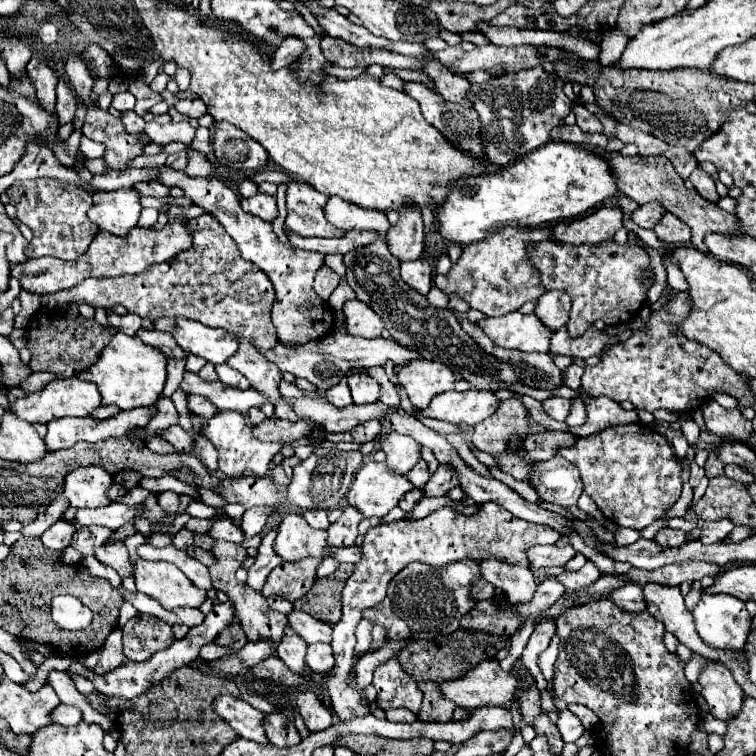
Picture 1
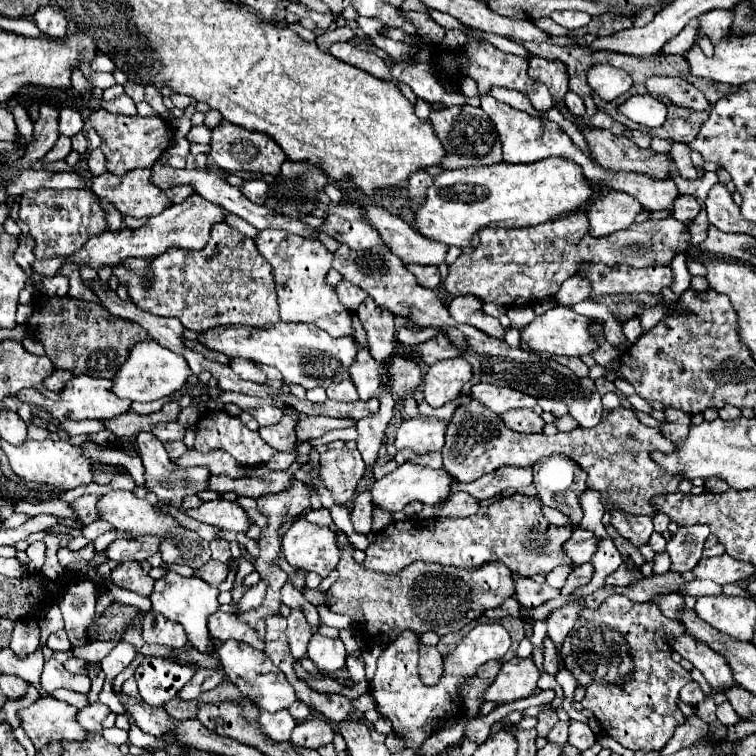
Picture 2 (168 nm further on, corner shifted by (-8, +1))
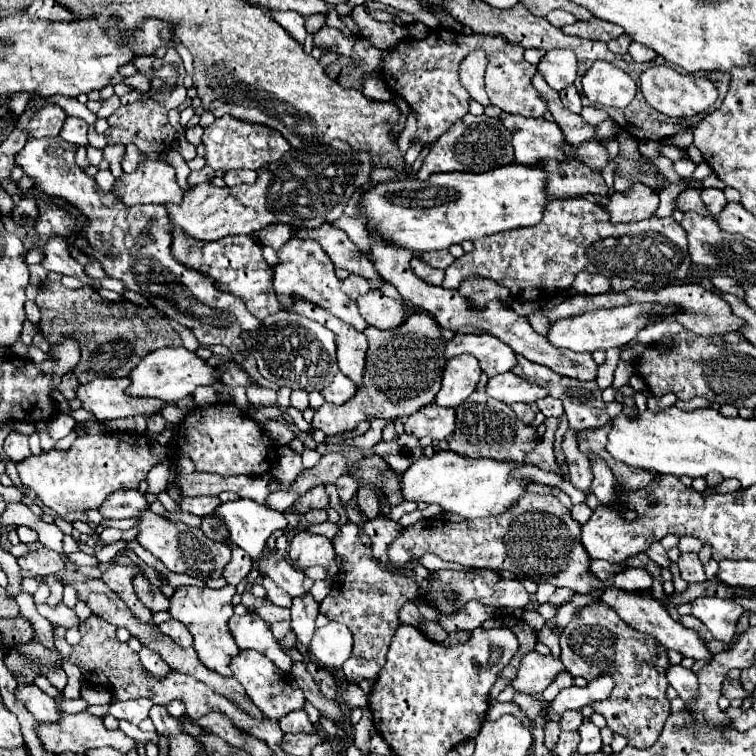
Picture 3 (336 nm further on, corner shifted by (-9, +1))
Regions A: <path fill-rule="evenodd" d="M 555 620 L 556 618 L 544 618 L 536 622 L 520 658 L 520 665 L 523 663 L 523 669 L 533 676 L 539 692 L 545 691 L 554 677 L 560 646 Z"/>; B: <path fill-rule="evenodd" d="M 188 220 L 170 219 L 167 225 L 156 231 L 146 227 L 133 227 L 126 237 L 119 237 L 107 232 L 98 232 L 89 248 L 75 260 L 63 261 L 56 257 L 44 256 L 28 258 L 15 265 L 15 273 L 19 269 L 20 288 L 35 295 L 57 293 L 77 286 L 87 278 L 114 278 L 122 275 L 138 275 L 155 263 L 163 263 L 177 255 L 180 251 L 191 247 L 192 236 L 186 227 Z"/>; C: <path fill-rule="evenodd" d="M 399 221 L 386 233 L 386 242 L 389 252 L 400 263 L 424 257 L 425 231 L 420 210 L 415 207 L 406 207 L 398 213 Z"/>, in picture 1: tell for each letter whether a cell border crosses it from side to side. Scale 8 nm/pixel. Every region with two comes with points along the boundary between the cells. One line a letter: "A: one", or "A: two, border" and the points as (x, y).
A: two, border (556, 634), (536, 658), (536, 664), (542, 676), (548, 682)
B: one
C: one

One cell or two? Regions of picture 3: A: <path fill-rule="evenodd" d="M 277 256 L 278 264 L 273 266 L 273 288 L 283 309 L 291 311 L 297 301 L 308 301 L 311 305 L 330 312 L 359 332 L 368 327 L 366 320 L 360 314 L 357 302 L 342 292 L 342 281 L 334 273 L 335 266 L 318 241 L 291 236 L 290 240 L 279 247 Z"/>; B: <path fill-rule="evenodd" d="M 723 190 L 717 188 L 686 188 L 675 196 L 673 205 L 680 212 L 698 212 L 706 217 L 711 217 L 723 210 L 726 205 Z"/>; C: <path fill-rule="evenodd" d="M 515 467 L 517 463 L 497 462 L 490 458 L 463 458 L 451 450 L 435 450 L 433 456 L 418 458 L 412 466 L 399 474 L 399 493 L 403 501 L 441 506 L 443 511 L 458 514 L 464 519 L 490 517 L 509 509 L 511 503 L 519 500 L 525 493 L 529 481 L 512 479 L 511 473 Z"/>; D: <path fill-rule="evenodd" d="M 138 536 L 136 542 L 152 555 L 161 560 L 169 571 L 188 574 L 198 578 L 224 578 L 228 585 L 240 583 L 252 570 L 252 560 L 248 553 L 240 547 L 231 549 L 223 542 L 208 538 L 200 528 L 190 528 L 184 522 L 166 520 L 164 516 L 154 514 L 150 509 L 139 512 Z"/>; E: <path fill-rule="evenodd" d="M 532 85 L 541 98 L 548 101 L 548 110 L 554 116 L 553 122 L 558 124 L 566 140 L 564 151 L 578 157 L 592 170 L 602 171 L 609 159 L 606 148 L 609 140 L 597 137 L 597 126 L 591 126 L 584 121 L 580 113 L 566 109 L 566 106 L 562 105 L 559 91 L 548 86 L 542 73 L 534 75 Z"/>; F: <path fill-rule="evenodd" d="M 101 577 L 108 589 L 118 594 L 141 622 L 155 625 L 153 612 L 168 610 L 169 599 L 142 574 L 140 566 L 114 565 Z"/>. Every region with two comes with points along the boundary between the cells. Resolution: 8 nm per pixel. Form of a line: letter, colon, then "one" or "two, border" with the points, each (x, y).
A: one
B: two, border (701, 190), (700, 199), (702, 205), (712, 215)
C: one
D: two, border (232, 549), (229, 559), (222, 567), (221, 576)
E: two, border (566, 143), (578, 146), (585, 141), (593, 140), (605, 147)
F: two, border (141, 573), (139, 572), (131, 580), (131, 585), (135, 595), (152, 613)

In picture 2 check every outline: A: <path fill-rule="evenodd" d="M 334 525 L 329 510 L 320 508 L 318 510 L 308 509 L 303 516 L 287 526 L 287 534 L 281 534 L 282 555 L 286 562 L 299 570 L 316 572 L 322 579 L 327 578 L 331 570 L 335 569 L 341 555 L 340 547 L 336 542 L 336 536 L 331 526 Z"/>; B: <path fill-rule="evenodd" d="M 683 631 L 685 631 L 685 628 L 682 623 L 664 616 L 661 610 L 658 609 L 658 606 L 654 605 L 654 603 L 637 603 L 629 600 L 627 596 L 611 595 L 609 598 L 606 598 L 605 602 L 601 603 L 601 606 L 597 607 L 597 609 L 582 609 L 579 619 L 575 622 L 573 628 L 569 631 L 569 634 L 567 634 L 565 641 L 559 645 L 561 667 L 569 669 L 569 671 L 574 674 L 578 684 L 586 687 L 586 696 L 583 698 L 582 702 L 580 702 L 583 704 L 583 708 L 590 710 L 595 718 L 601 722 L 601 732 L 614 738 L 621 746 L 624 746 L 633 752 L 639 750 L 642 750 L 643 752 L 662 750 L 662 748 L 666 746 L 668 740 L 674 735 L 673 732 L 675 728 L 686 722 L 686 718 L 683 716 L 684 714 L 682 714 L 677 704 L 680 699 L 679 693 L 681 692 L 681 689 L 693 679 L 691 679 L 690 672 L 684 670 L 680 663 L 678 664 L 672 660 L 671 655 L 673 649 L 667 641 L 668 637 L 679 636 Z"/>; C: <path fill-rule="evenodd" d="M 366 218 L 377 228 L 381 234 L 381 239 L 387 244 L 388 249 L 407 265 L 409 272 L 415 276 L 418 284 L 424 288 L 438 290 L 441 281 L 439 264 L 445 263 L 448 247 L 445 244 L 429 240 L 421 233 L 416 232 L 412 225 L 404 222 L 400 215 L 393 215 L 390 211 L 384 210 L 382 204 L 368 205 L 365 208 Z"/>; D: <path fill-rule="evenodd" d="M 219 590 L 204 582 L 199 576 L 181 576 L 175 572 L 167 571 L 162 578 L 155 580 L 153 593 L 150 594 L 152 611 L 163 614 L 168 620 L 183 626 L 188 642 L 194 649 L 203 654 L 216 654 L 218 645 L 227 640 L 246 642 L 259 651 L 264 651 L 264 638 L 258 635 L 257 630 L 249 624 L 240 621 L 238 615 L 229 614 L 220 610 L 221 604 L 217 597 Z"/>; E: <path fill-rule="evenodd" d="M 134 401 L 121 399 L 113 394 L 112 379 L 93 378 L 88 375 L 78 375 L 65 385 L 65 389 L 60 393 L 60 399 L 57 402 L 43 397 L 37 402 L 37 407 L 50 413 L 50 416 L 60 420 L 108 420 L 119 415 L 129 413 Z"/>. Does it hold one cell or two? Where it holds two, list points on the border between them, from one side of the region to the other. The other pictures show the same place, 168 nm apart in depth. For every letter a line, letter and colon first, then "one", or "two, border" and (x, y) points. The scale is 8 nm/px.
A: two, border (303, 516), (313, 524), (330, 527)
B: one
C: two, border (407, 265), (409, 263), (419, 263), (437, 266)
D: two, border (219, 610), (207, 619), (208, 632), (219, 643)
E: one

